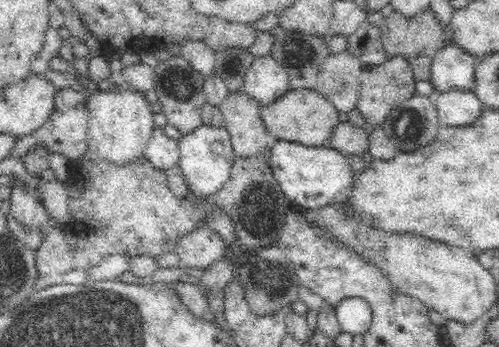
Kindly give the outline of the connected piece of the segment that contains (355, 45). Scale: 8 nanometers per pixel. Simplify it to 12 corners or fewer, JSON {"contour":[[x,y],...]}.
{"contour":[[367,18],[348,36],[349,51],[365,66],[388,60],[381,26]]}

